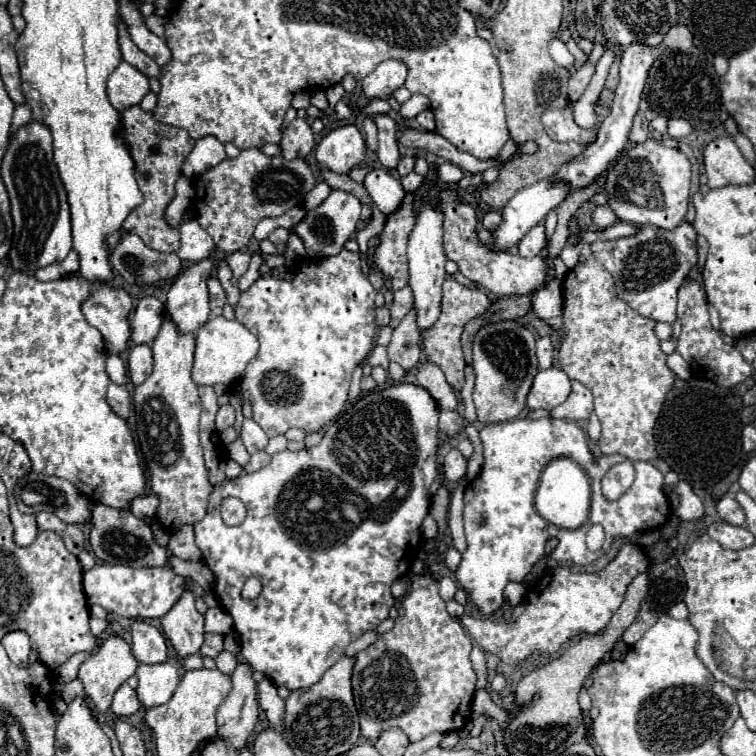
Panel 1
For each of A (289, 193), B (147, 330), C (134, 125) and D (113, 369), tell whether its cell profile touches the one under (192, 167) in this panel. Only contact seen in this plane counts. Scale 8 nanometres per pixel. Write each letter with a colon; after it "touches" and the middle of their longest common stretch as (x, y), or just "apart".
A: touches (209, 168)
B: apart
C: touches (186, 156)
D: apart

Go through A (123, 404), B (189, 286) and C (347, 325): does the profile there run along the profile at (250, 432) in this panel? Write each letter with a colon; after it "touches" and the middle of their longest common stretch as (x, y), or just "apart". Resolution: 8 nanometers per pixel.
A: apart
B: apart
C: touches (260, 427)

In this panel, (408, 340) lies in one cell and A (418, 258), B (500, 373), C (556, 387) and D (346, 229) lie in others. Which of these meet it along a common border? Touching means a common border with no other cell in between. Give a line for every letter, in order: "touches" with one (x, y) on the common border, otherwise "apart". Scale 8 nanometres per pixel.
A: touches (415, 321)
B: apart
C: apart
D: apart

